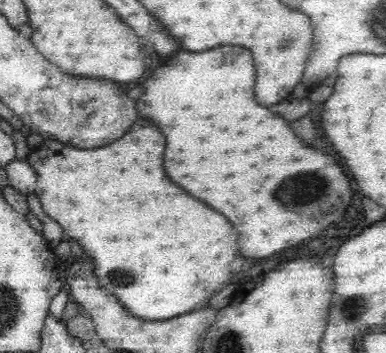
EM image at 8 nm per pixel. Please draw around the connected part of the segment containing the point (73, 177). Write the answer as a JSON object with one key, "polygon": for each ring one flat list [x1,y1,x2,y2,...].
{"polygon":[[138,116,134,130,130,130,126,138,118,138,118,142,110,142,108,146,78,150,78,147,59,140,45,139,32,148,26,158,38,174,35,194,46,214,58,220,66,234,76,238,94,260,99,286,108,294,116,294,128,314,144,321,166,320,202,308,206,300,226,288,232,274,230,264,238,254,236,234,230,222,226,222,222,214,210,210,204,202,190,198,190,194,166,178,162,166,164,148,166,138,162,138,162,132,154,130,154,126,146,126,142,116]]}

